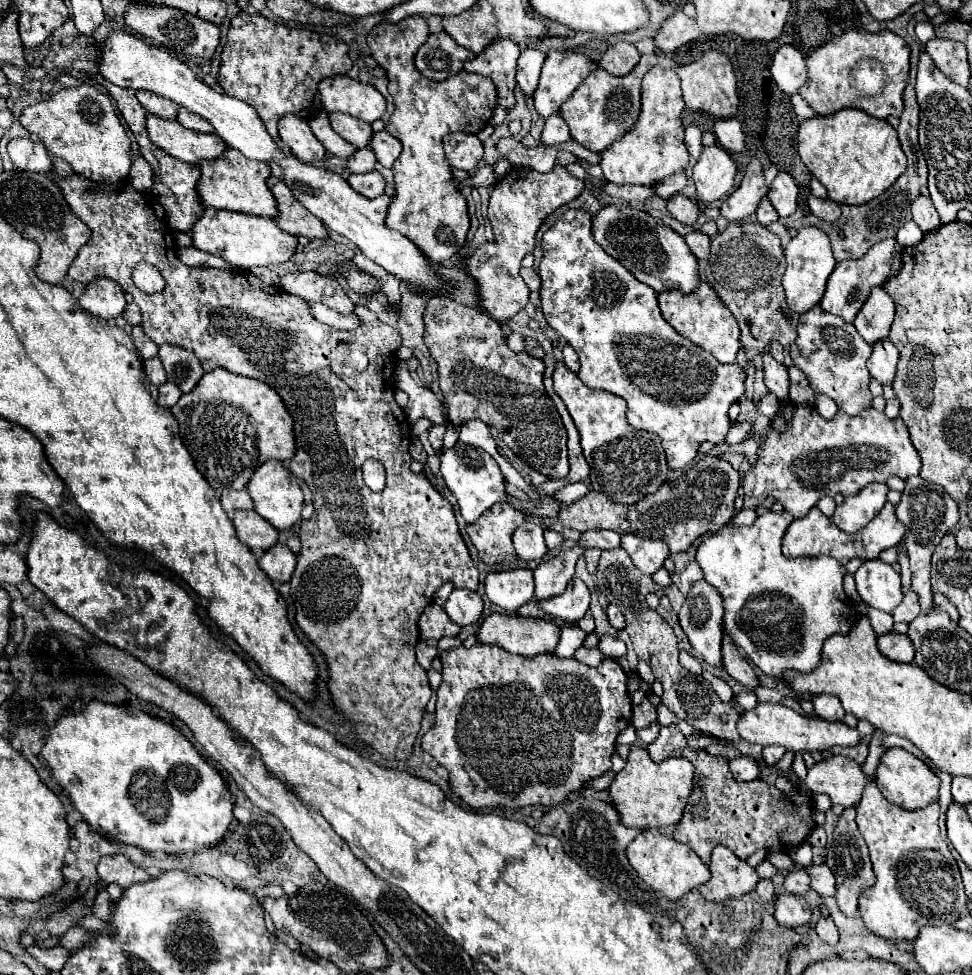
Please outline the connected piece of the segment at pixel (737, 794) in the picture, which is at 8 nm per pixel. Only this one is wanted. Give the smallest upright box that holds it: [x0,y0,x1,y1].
[648,726,812,864]

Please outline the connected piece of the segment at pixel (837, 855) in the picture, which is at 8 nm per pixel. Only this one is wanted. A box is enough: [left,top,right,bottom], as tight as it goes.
[826,808,876,916]

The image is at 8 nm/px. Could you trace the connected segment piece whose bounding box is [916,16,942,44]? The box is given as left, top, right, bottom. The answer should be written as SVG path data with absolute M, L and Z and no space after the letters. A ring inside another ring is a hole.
M932 18L930 22L918 22L916 24L916 36L922 44L926 44L930 38L934 38L934 22L942 22L942 18Z

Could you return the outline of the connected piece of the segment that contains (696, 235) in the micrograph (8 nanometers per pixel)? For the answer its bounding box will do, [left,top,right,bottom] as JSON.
[684,230,710,260]

